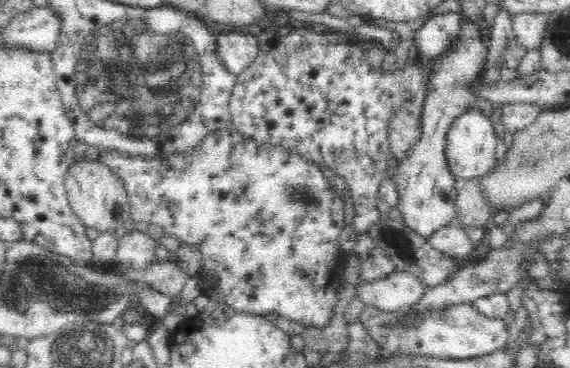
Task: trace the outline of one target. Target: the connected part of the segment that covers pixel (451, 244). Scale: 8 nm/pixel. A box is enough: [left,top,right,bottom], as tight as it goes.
[428,223,475,265]

